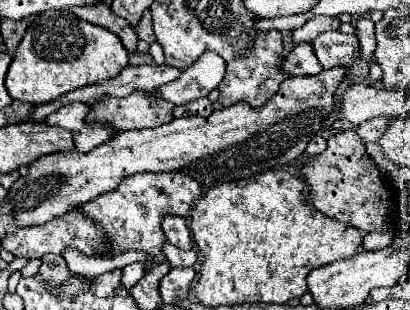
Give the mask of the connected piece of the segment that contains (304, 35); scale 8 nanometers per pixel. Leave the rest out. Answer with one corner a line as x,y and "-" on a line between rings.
314,17
310,19
306,25
302,25
300,29
292,31
292,39
296,43
302,43
302,41
312,41
316,35
324,33
324,31
336,31
340,27
340,19
338,17

